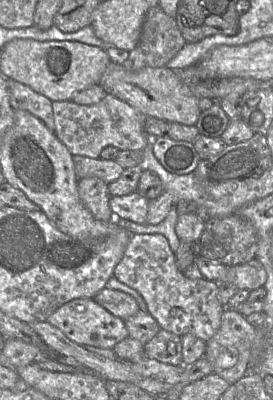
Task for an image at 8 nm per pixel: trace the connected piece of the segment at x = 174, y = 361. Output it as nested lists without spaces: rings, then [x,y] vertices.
[[[160,329],[143,345],[144,356],[168,365],[183,365],[181,337]]]

